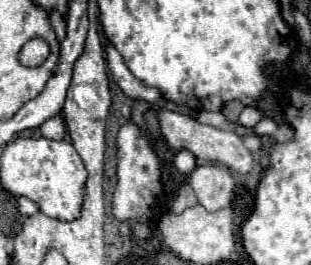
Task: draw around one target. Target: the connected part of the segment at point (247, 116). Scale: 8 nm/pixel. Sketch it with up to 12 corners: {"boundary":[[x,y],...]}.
{"boundary":[[243,108],[239,118],[251,128],[261,120],[257,108]]}

